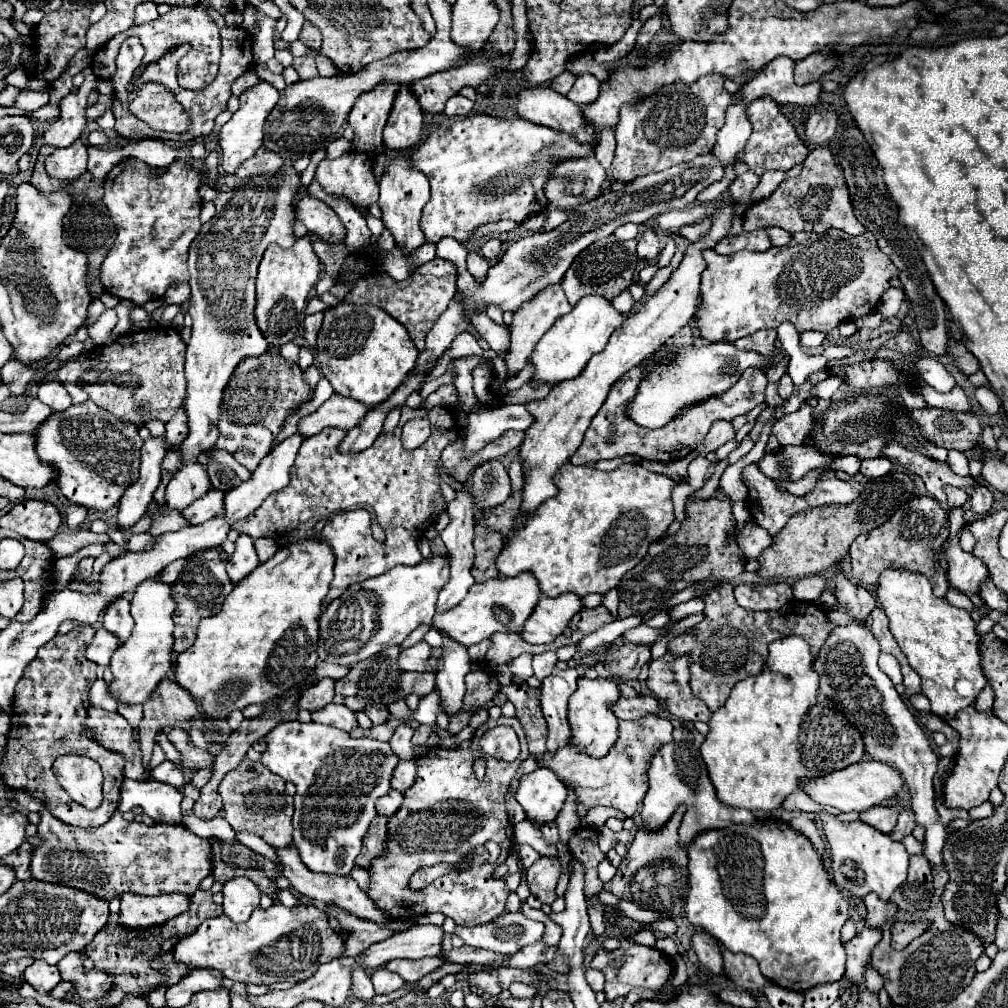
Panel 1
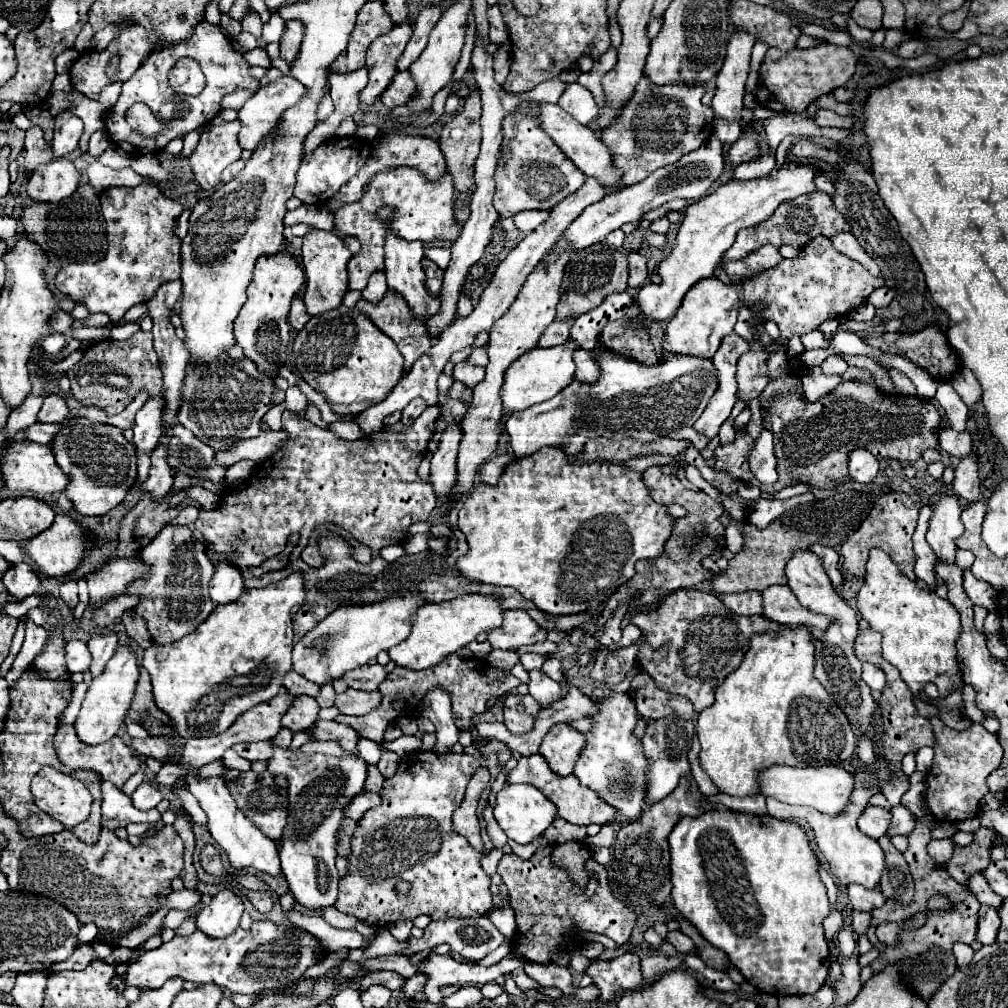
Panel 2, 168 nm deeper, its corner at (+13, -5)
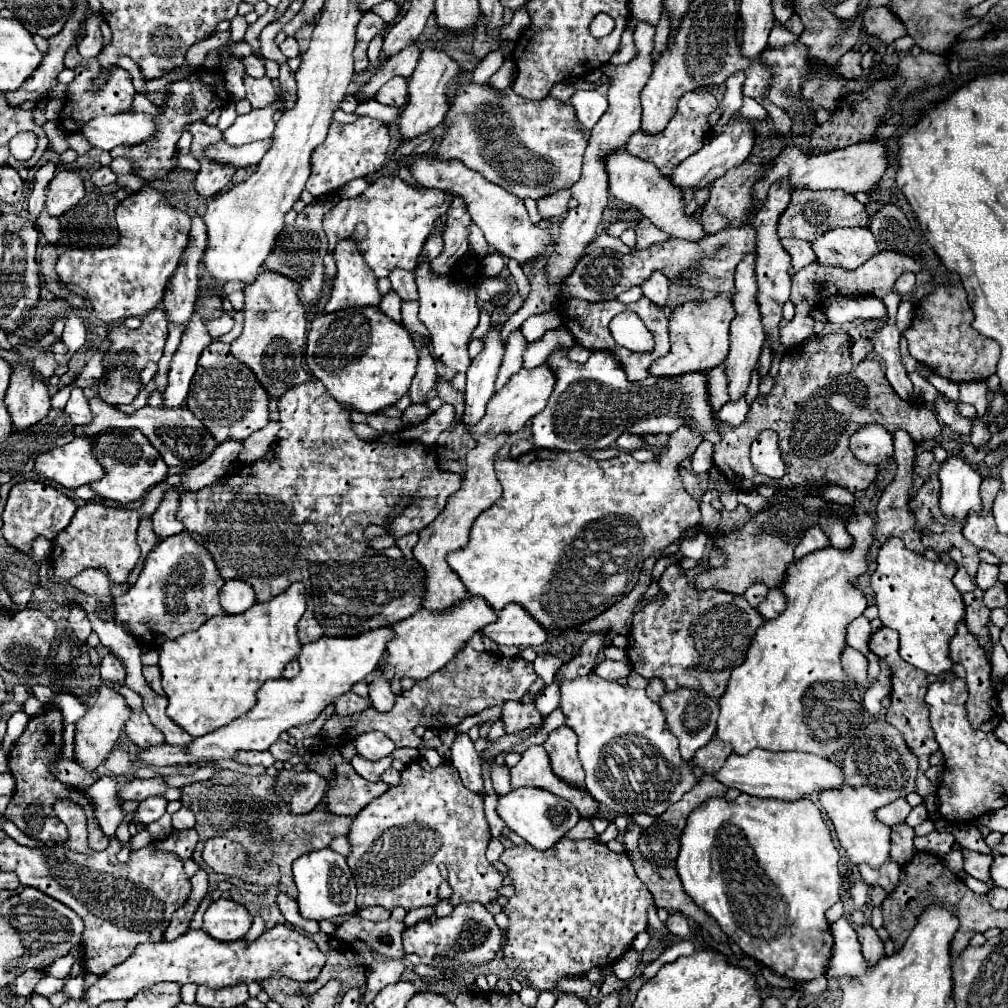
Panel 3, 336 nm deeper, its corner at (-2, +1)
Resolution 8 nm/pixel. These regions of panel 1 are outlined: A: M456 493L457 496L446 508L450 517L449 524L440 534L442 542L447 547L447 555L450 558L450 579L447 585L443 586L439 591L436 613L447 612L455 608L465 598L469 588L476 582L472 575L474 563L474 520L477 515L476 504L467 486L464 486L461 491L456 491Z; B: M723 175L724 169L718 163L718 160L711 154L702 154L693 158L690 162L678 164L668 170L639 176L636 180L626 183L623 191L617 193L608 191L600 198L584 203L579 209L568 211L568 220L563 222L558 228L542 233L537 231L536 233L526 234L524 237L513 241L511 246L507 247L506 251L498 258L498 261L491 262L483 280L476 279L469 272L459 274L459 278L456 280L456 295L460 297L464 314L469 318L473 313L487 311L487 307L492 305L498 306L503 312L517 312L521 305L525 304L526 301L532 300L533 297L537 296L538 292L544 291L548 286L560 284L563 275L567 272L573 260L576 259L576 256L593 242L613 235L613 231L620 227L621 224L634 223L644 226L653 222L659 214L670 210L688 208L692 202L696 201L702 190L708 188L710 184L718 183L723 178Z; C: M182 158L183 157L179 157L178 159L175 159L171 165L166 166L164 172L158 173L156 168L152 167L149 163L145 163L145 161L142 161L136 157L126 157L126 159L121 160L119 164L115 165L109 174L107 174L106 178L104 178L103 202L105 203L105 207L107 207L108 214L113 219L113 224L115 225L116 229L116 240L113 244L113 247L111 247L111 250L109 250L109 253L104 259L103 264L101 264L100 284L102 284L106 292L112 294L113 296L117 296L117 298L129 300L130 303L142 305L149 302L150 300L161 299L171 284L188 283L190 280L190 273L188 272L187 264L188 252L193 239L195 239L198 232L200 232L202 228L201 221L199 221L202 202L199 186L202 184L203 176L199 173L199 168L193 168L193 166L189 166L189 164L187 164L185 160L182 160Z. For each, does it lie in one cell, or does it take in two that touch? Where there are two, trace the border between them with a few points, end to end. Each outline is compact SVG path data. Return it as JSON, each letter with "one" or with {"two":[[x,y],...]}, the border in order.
{"A":"one","B":"one","C":"one"}

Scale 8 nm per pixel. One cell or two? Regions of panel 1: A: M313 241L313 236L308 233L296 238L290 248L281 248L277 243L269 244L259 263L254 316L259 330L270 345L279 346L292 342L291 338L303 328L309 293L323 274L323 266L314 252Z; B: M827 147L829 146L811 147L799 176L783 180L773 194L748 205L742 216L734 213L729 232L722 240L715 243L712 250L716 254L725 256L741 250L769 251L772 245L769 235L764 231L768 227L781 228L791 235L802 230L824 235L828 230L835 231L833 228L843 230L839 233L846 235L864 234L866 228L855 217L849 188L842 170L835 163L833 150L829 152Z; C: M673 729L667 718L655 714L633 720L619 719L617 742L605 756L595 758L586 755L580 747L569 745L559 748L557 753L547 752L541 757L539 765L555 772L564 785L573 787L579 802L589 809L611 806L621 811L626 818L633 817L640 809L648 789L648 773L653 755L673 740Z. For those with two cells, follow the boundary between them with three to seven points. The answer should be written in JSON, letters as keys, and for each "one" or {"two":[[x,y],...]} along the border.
{"A":"one","B":{"two":[[741,216],[744,229],[763,229]]},"C":"one"}

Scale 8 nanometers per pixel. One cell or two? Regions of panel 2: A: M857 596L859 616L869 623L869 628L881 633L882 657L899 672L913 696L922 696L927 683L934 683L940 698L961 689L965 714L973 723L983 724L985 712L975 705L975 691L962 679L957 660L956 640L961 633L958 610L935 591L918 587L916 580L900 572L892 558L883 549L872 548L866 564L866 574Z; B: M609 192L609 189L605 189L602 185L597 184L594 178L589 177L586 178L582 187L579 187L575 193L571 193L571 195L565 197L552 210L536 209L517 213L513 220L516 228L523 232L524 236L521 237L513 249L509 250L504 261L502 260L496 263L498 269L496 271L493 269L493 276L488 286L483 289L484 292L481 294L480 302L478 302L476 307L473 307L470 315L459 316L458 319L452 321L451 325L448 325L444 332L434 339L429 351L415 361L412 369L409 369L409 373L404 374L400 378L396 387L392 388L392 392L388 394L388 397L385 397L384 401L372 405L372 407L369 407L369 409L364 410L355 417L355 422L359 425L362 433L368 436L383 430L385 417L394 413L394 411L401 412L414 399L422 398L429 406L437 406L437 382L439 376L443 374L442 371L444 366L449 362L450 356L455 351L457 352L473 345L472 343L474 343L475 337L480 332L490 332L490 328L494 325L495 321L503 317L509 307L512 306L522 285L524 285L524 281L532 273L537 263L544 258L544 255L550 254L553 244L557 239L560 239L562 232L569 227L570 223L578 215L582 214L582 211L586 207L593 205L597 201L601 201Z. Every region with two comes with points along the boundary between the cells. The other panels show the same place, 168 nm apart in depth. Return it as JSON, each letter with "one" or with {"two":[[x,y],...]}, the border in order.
{"A":"one","B":{"two":[[549,211],[546,220],[524,235]]}}

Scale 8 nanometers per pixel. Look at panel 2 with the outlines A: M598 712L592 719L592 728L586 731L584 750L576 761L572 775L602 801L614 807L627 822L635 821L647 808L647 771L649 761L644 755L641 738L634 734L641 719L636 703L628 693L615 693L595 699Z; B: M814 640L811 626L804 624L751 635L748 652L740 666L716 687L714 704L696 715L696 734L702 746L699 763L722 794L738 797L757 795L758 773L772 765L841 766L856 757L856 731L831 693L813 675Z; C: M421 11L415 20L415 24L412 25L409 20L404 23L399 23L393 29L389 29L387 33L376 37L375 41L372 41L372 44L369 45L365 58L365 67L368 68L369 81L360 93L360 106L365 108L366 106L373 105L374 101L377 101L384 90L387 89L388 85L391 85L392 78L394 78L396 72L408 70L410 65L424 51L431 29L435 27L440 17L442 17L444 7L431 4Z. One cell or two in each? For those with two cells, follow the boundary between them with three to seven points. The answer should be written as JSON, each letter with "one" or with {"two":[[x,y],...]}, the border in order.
{"A":"one","B":"one","C":{"two":[[412,25],[411,35],[395,62],[397,71]]}}

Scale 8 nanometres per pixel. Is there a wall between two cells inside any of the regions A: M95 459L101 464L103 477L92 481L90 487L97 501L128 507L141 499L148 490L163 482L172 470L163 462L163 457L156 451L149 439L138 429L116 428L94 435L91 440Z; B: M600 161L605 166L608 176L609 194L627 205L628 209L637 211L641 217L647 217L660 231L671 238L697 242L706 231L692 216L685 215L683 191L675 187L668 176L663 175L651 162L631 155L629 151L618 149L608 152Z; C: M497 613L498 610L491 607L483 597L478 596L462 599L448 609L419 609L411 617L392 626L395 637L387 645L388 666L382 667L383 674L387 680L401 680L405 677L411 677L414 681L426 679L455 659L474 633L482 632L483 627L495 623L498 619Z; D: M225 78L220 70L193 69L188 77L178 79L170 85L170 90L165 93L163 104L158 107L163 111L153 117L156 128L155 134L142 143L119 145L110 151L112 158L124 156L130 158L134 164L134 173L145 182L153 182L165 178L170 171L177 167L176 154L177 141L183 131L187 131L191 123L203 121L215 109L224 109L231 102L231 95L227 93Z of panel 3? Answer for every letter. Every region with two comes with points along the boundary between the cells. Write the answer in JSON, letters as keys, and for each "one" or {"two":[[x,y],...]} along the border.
{"A":"one","B":"one","C":"one","D":"one"}

